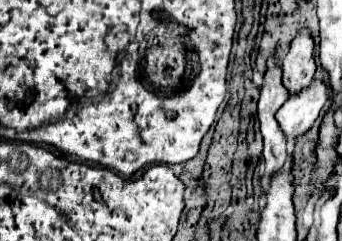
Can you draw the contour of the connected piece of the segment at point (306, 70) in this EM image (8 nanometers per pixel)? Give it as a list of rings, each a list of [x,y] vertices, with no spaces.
[[[302,30],[292,40],[290,50],[282,60],[282,82],[290,94],[298,94],[306,86],[310,86],[314,72],[314,42],[310,32]]]

